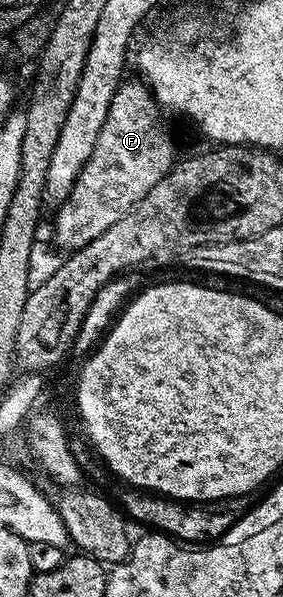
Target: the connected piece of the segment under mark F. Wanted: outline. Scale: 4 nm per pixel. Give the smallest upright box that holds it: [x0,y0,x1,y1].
[52,81,177,252]

